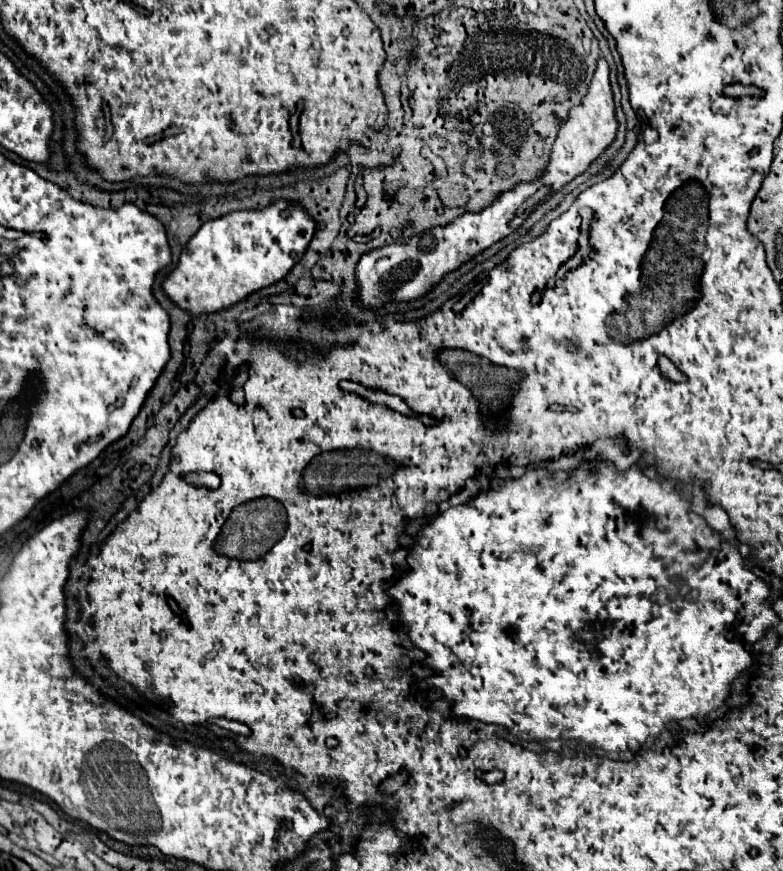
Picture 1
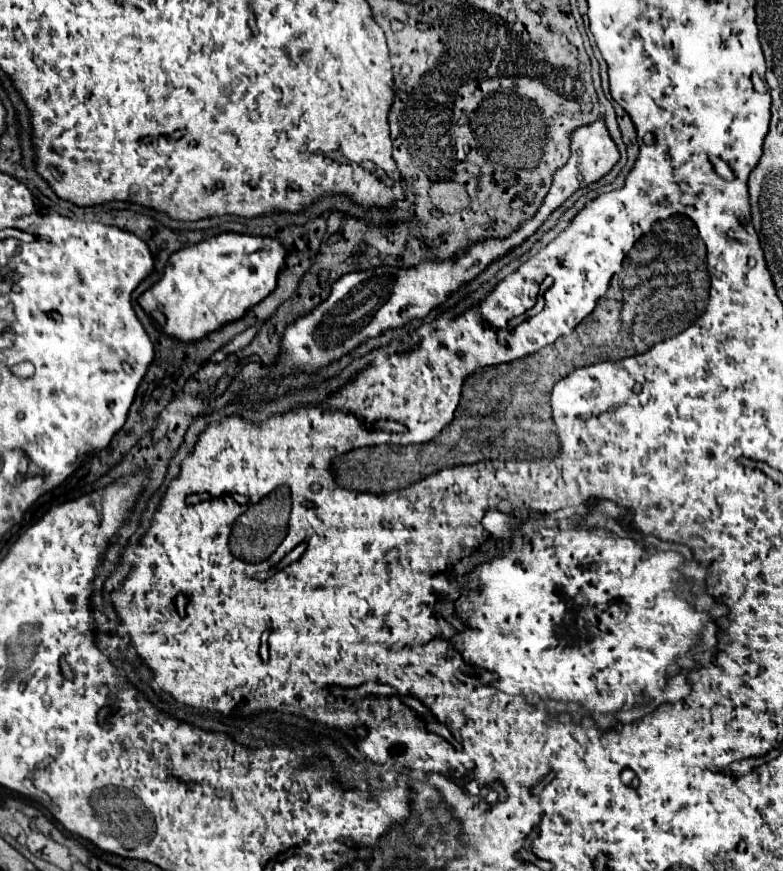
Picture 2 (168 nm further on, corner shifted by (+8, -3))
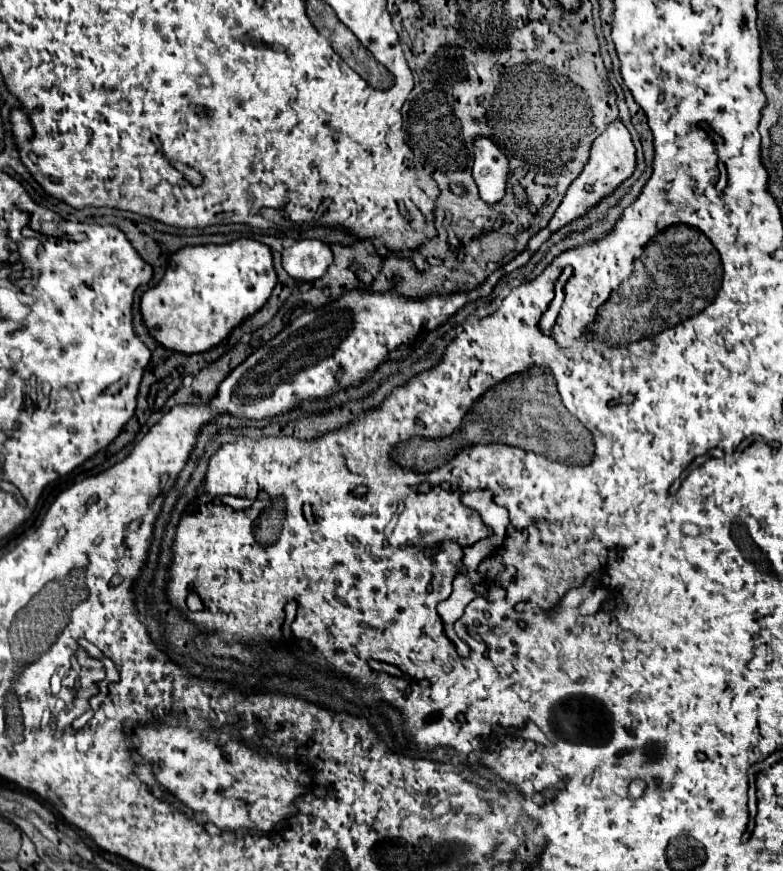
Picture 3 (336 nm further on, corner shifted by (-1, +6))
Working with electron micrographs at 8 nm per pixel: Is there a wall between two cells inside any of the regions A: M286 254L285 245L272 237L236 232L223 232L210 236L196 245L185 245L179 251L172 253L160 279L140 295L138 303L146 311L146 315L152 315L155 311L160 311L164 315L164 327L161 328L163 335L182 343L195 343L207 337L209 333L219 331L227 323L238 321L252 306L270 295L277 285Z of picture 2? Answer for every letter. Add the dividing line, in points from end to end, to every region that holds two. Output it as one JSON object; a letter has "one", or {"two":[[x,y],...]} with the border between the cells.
{"A":"one"}

